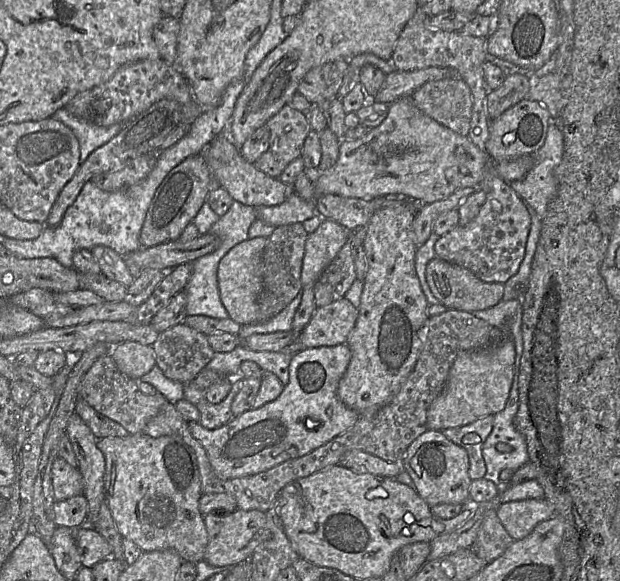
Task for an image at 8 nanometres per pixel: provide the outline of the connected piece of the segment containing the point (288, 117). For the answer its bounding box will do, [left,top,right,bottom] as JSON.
[254,104,312,178]

